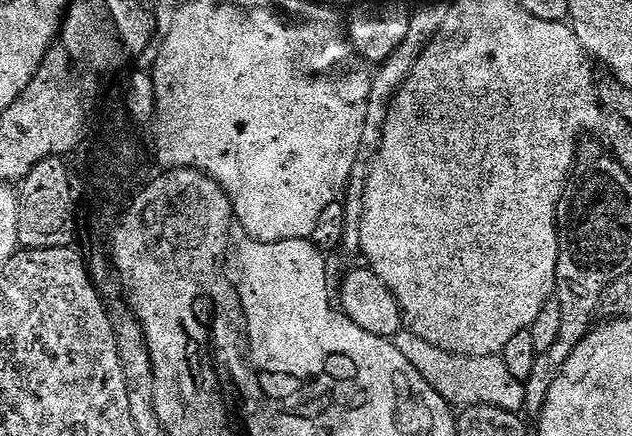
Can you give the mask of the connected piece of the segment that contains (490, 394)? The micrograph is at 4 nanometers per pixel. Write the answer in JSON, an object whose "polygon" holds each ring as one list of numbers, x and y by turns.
{"polygon":[[414,331,402,334,401,348,405,359,417,367,417,371,452,407,488,404,490,407,503,408,505,412,519,413,523,409,525,385,511,374,511,369,499,355,472,355,444,349,426,341]]}

